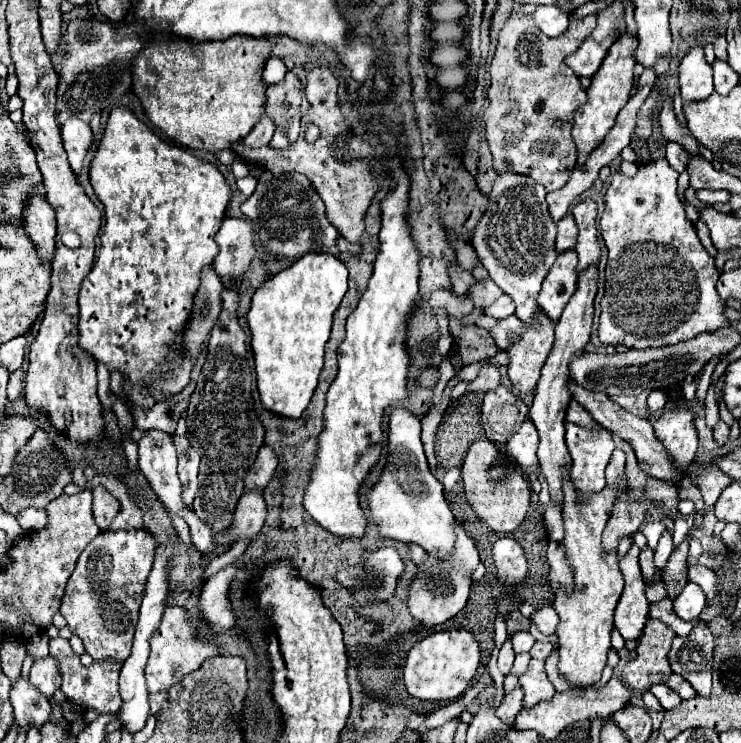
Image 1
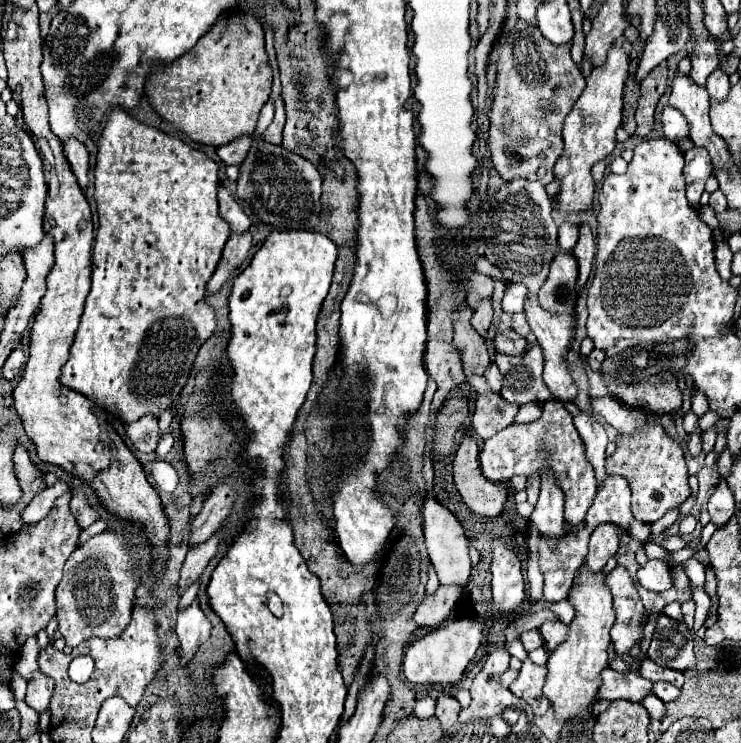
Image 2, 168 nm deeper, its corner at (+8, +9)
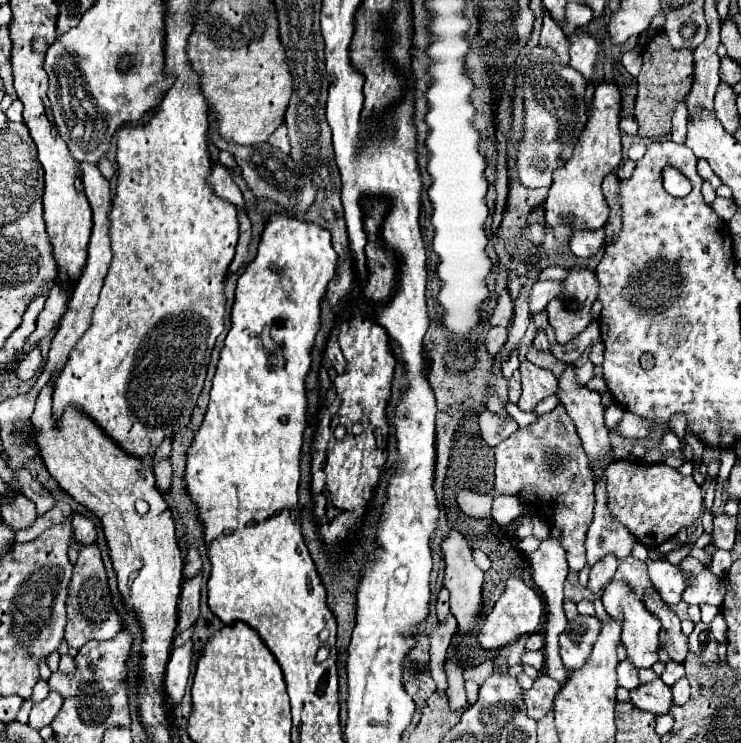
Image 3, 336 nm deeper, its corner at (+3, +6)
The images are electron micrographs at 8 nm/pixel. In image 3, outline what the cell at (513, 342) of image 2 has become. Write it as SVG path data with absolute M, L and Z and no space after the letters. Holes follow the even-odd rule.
M531 348L529 354L527 354L527 360L533 362L535 366L541 366L545 370L551 370L557 378L561 376L561 370L565 370L565 364L561 360L557 360L551 352L537 352L535 348Z

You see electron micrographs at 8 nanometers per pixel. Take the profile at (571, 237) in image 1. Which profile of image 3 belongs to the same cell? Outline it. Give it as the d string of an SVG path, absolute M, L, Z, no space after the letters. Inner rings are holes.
M579 230L571 238L571 252L579 258L589 258L605 244L605 230Z

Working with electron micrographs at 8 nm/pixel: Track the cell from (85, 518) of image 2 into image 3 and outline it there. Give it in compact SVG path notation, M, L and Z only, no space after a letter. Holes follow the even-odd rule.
M73 514L73 534L75 534L75 540L79 544L93 544L97 540L97 532L95 532L95 524L81 516L81 514Z

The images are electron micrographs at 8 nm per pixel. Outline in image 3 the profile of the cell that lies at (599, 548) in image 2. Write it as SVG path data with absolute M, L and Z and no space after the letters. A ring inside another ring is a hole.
M605 556L605 558L601 558L601 560L591 568L587 588L589 588L593 594L603 592L603 588L611 582L615 570L617 570L617 560L615 560L613 556Z

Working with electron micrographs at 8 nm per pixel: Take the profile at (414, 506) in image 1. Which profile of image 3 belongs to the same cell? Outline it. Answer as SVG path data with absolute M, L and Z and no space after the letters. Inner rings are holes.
M451 530L443 542L443 558L445 558L445 576L443 576L443 584L445 588L451 592L451 614L457 618L459 630L463 634L469 634L475 624L481 620L481 586L483 586L483 572L475 566L473 556L471 556L471 548L467 544L467 540L457 532Z

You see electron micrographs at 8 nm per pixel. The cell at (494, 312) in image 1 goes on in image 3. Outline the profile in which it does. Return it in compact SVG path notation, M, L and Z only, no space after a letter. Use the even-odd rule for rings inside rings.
M541 280L533 286L531 290L531 296L529 296L529 306L531 306L531 312L541 312L545 310L545 306L557 298L557 294L561 294L561 288L563 288L563 282L561 280Z

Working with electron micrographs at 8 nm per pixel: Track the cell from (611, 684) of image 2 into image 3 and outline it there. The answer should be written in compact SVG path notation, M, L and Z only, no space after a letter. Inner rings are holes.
M657 678L649 684L639 686L637 690L631 690L631 702L641 710L659 716L659 714L667 714L669 708L673 706L673 692L661 678Z

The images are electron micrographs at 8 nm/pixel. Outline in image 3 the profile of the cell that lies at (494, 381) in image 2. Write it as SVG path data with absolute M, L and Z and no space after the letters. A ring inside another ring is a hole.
M515 370L515 374L509 380L509 400L515 404L519 396L521 396L521 376L519 376L519 370Z

